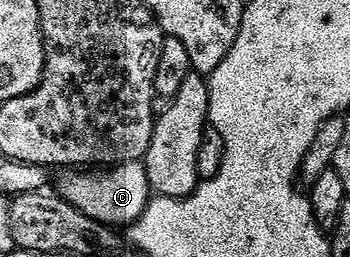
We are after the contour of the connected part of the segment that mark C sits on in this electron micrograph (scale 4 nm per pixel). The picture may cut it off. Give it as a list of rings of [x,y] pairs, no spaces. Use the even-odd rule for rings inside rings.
[[[142,162],[121,163],[107,169],[79,169],[74,173],[63,173],[59,179],[57,194],[69,205],[73,205],[85,217],[108,225],[130,225],[141,213],[145,213],[147,203],[153,198],[146,166]]]

